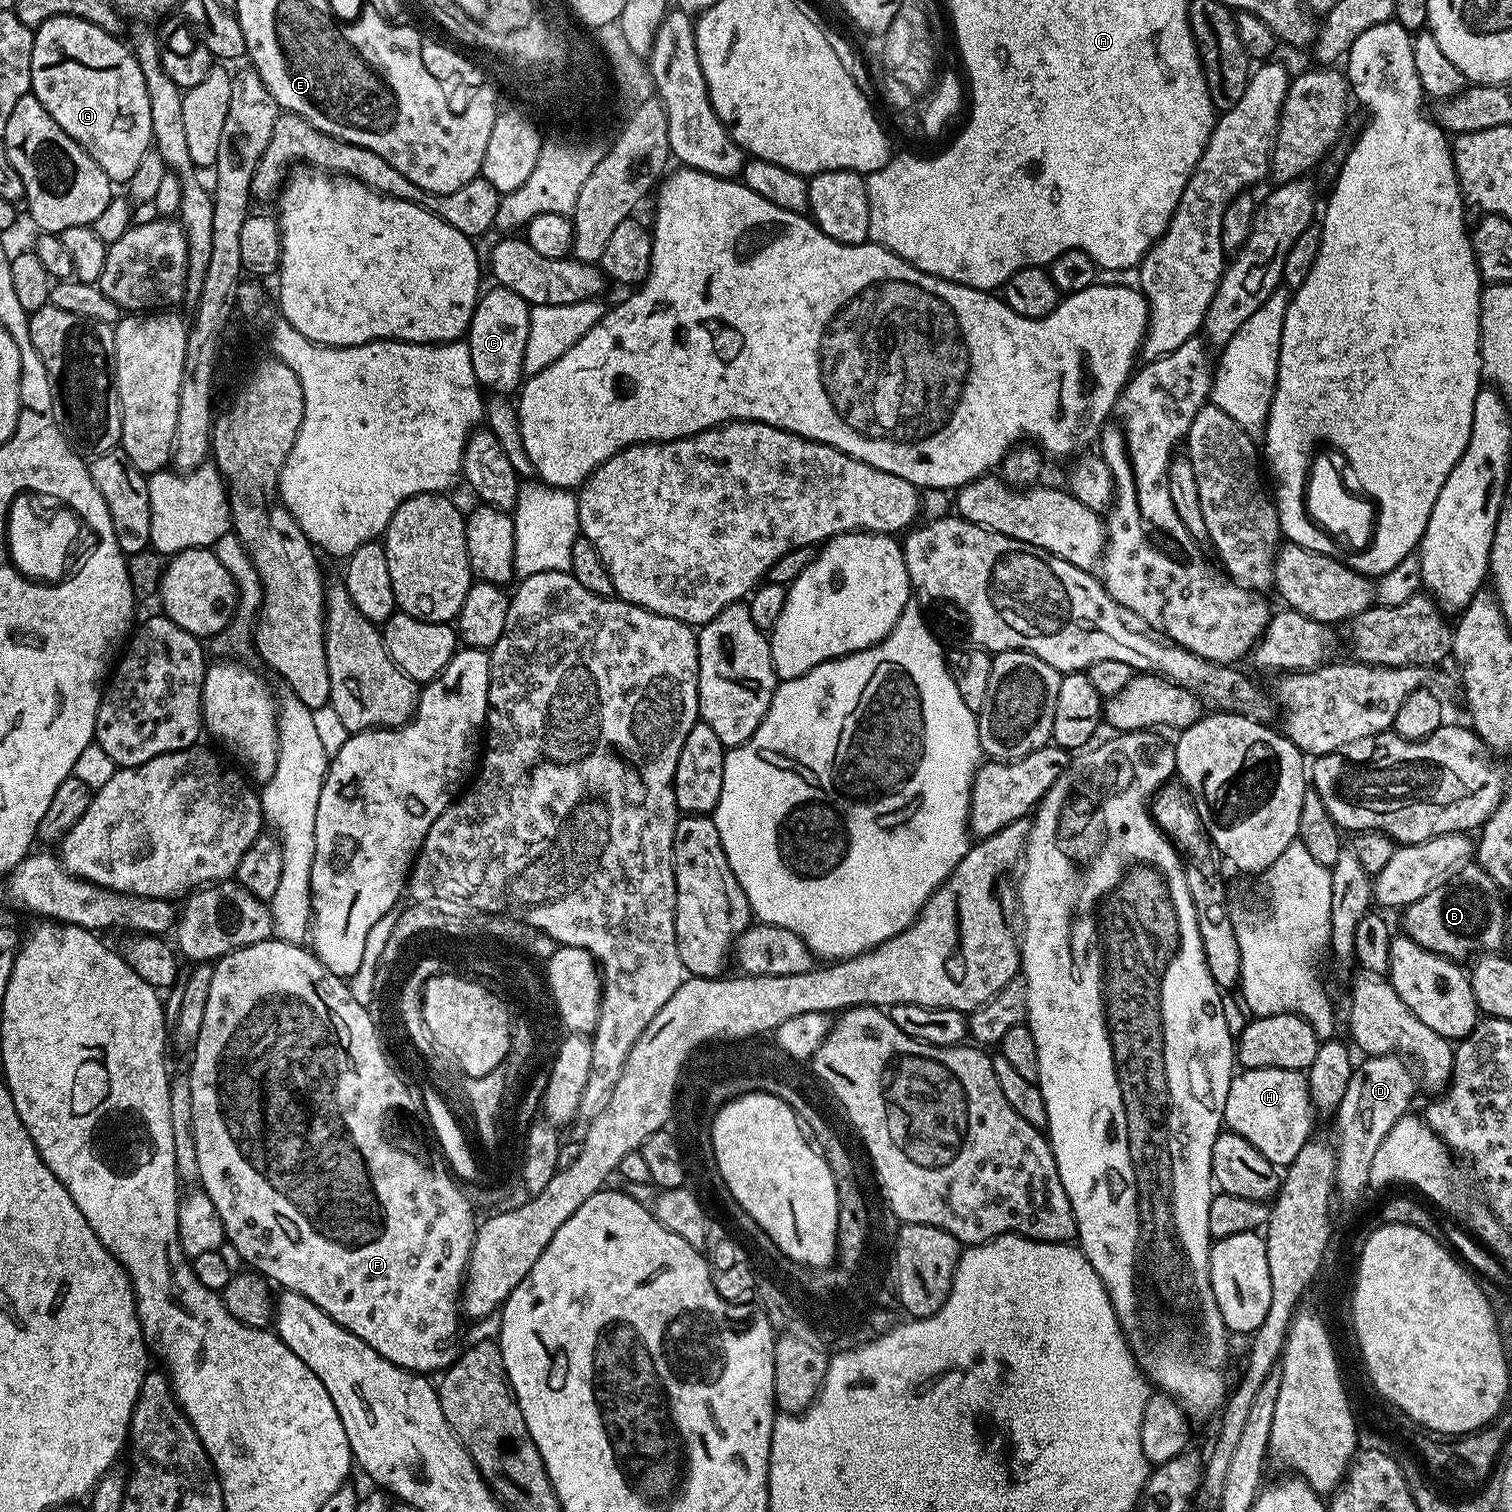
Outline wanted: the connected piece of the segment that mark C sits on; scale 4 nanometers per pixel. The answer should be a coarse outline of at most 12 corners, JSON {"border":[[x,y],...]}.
{"border":[[492,286],[466,343],[476,383],[512,394],[525,379],[531,307]]}

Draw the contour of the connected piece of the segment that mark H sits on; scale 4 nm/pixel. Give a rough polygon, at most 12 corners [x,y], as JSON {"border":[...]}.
{"border":[[1295,1068],[1233,1075],[1224,1124],[1287,1166],[1313,1135]]}

